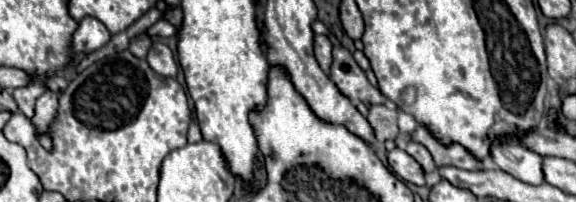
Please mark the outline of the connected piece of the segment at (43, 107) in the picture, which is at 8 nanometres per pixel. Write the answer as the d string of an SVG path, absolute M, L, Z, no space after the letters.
M46 90L38 100L36 100L36 114L32 118L34 126L44 134L40 138L40 142L44 144L44 148L50 148L50 138L46 136L46 128L48 124L54 120L56 116L56 108L58 108L58 94L52 90Z

